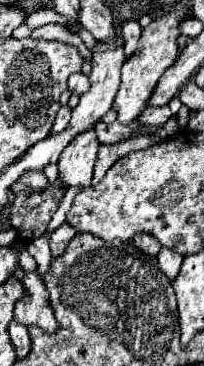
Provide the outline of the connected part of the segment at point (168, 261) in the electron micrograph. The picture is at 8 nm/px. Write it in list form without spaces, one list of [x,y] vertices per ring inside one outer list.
[[[162,246],[162,250],[158,252],[158,264],[160,264],[160,270],[164,270],[164,274],[174,280],[178,270],[180,270],[180,264],[182,264],[182,256],[178,252],[174,252],[172,248],[168,246]]]

